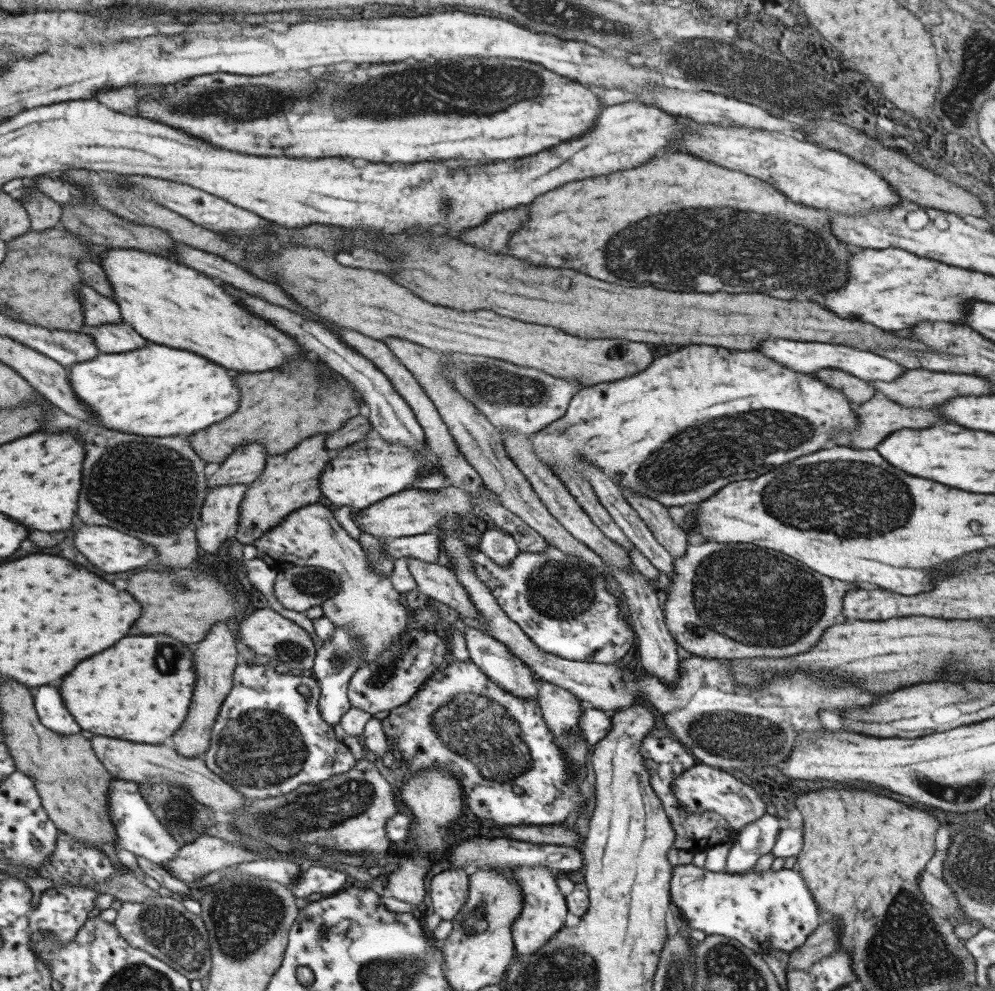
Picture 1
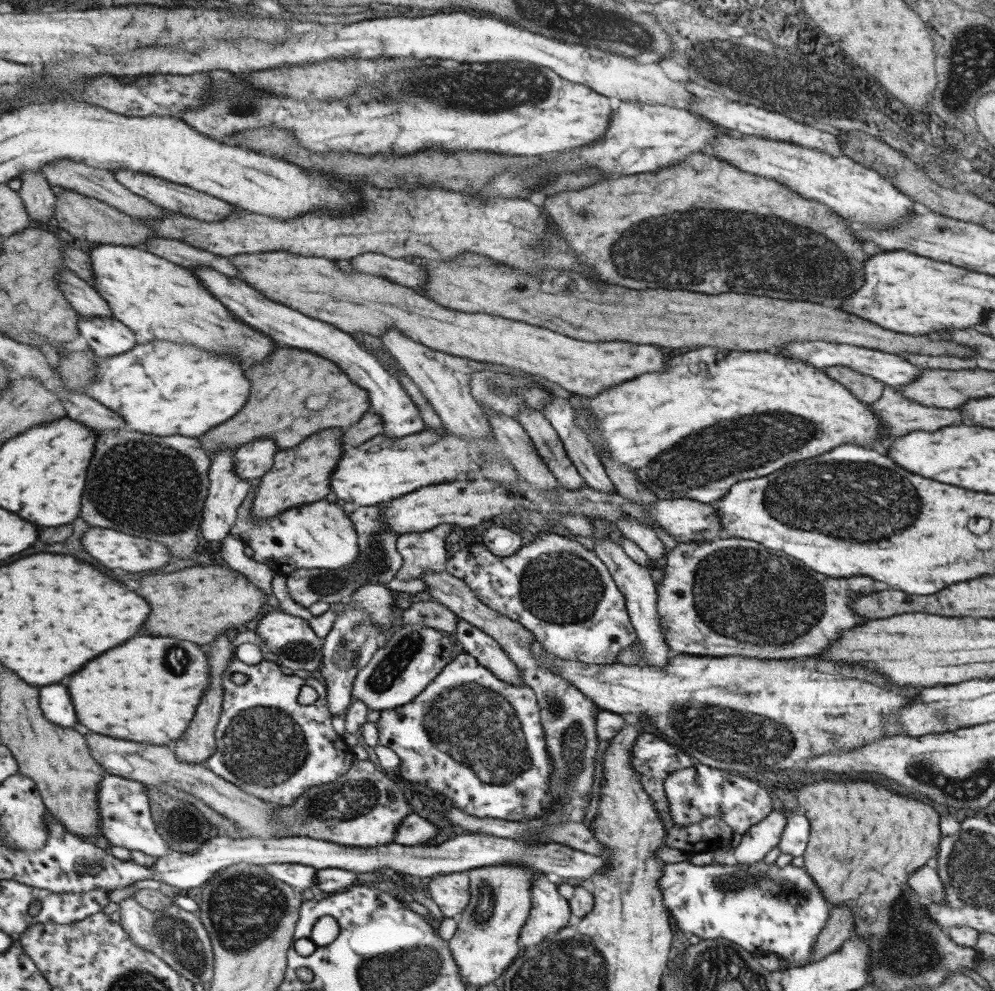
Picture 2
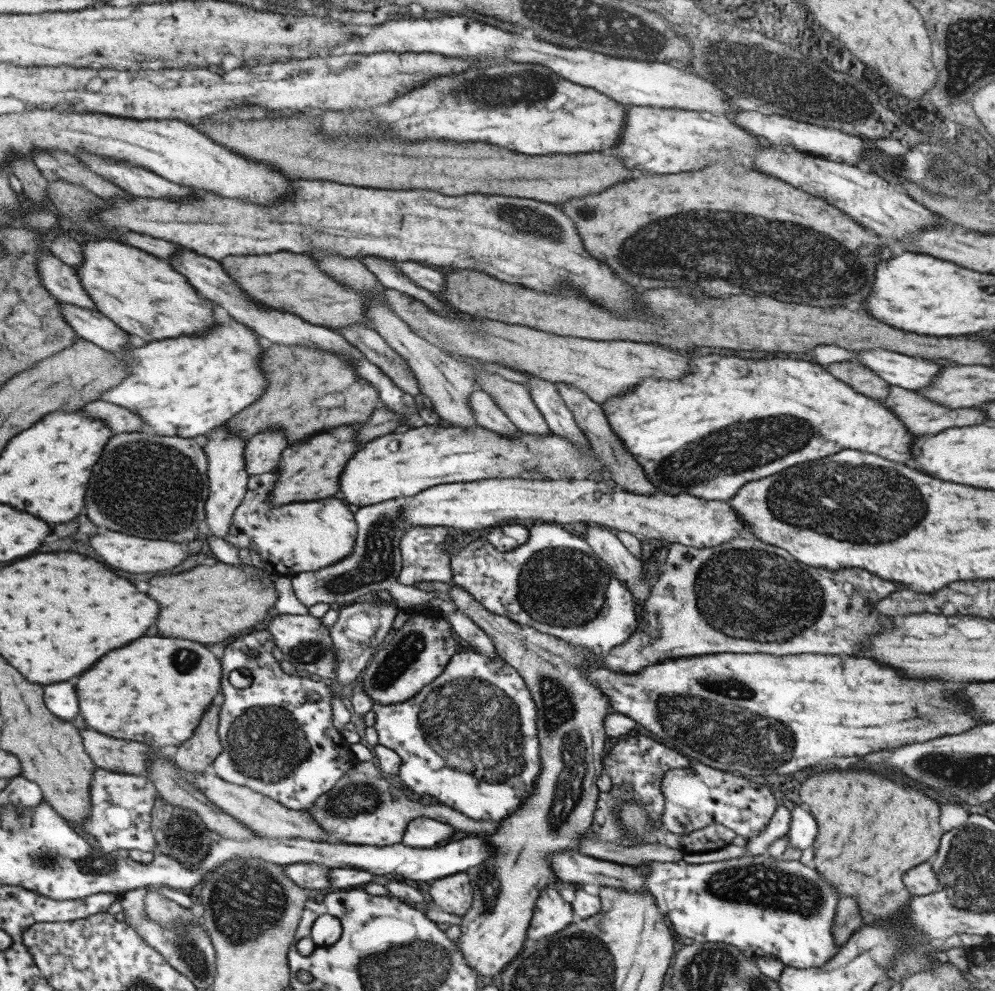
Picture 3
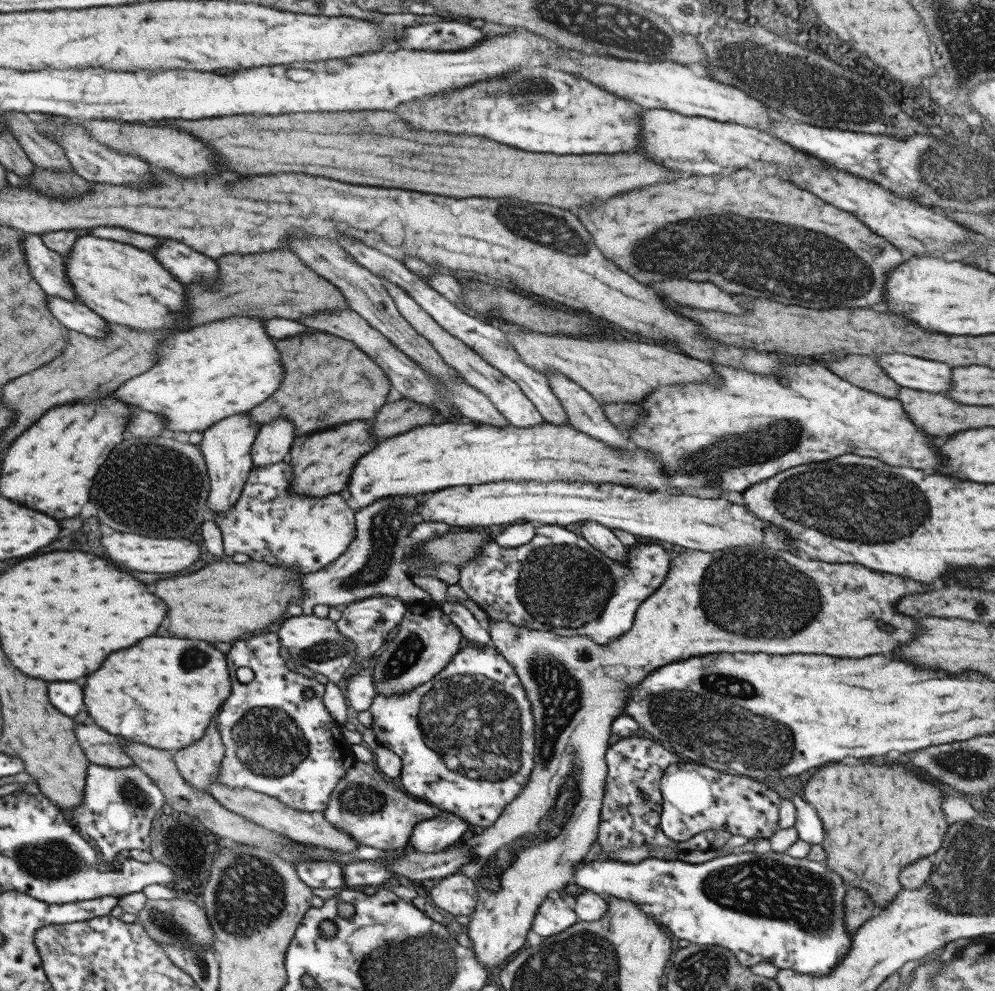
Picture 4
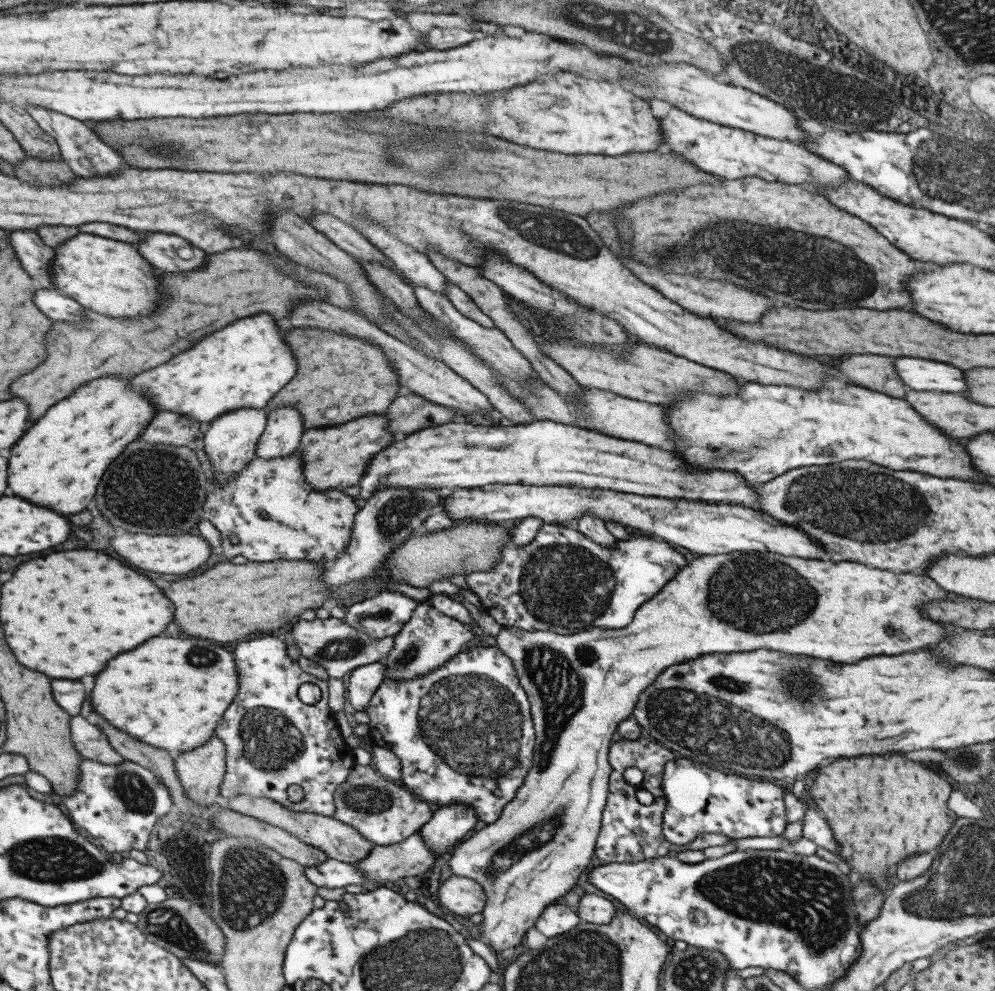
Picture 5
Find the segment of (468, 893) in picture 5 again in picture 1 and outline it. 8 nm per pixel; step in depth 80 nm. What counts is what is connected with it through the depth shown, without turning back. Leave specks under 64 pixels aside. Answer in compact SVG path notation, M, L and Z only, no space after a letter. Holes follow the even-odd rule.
M446 869L435 874L427 888L433 912L440 920L451 920L467 900L468 876L464 869Z

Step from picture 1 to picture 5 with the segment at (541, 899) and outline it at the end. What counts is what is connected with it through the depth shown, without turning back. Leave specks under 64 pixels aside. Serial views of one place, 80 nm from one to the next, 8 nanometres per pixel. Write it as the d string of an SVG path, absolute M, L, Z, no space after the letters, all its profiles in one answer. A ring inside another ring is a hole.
M559 903L548 904L536 918L534 926L543 936L553 938L581 924L574 908Z

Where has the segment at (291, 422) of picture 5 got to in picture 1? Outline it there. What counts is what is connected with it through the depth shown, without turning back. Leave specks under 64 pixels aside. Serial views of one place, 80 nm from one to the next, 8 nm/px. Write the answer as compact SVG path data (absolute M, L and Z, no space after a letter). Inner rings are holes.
M248 444L231 450L217 471L206 480L207 490L217 485L249 485L260 475L266 463L266 452L260 444Z

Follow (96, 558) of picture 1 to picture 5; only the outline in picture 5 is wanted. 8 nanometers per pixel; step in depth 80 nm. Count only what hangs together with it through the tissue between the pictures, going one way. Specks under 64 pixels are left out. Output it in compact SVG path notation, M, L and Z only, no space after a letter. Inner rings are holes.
M125 534L125 536L115 536L111 540L111 548L115 548L115 554L131 566L137 566L141 570L149 570L149 572L163 572L163 574L187 574L195 568L199 568L201 564L205 564L205 560L214 551L209 543L198 534L183 534L175 536L149 535L147 534Z

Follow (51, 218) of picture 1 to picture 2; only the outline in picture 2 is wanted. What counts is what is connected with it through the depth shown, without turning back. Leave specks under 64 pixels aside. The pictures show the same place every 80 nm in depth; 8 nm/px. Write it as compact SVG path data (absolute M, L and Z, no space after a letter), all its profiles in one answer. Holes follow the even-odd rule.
M23 172L20 180L27 214L33 226L40 226L54 214L55 197L50 184L40 172Z

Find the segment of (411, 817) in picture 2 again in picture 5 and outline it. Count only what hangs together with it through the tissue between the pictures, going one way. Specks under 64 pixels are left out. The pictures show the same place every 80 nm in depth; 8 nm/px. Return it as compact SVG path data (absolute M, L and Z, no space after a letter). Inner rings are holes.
M449 803L435 806L431 818L417 832L426 847L441 855L450 851L453 845L463 838L477 822L474 808L463 803Z

